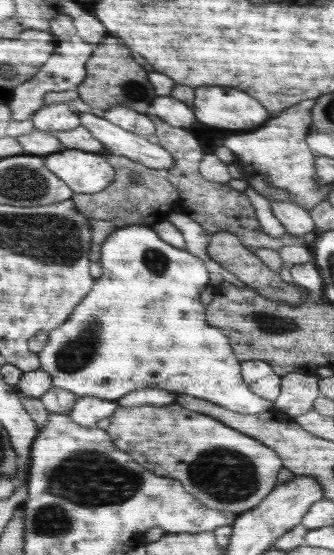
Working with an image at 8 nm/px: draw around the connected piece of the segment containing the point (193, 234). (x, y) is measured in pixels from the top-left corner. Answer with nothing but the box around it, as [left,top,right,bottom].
[167,212,210,261]

